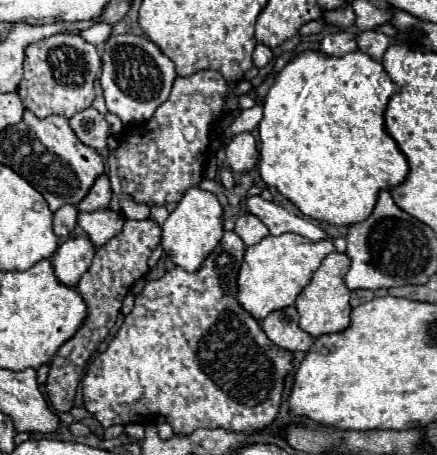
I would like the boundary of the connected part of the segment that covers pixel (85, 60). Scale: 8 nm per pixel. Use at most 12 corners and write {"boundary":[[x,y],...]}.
{"boundary":[[57,33],[27,45],[17,93],[39,119],[91,107],[95,45]]}

